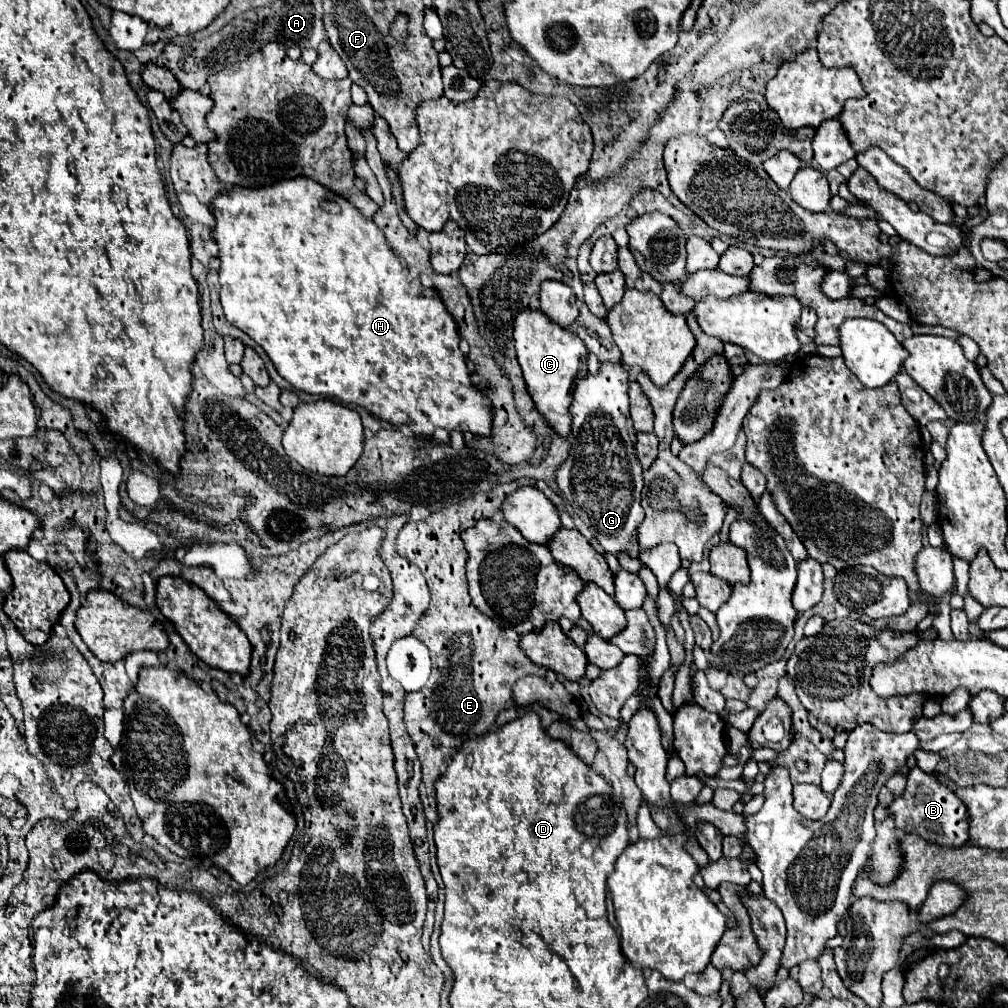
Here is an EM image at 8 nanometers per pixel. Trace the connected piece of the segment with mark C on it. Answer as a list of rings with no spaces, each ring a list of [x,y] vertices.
[[[527,308],[515,318],[515,348],[537,410],[547,418],[553,430],[557,430],[561,436],[567,436],[571,432],[569,408],[573,402],[575,378],[587,376],[587,346],[577,334],[561,328],[553,320],[547,320],[541,310]]]

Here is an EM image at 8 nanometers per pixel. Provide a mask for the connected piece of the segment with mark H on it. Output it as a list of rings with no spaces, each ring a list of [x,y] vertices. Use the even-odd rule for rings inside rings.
[[[291,178],[291,180],[281,180],[273,186],[263,186],[263,188],[233,188],[229,192],[219,194],[213,200],[213,214],[217,218],[215,226],[215,240],[219,244],[219,282],[221,282],[221,306],[227,316],[227,320],[247,332],[271,358],[275,364],[277,372],[297,390],[317,394],[323,398],[331,398],[343,404],[353,404],[353,406],[363,406],[369,414],[375,418],[389,422],[393,426],[409,426],[409,430],[417,436],[431,438],[437,428],[447,430],[449,434],[453,430],[467,432],[473,436],[491,436],[493,430],[493,406],[487,394],[479,390],[477,384],[473,384],[471,376],[473,372],[467,366],[467,358],[459,350],[459,334],[457,334],[457,324],[453,316],[447,312],[443,300],[439,298],[435,288],[425,288],[419,278],[409,278],[409,268],[401,264],[401,260],[393,254],[393,250],[387,246],[383,232],[379,226],[375,226],[373,220],[363,218],[355,206],[351,206],[345,198],[339,198],[331,194],[327,188],[319,186],[315,180],[309,178]],[[325,198],[333,198],[339,206],[339,214],[329,214],[327,210],[321,208],[321,202]]]

